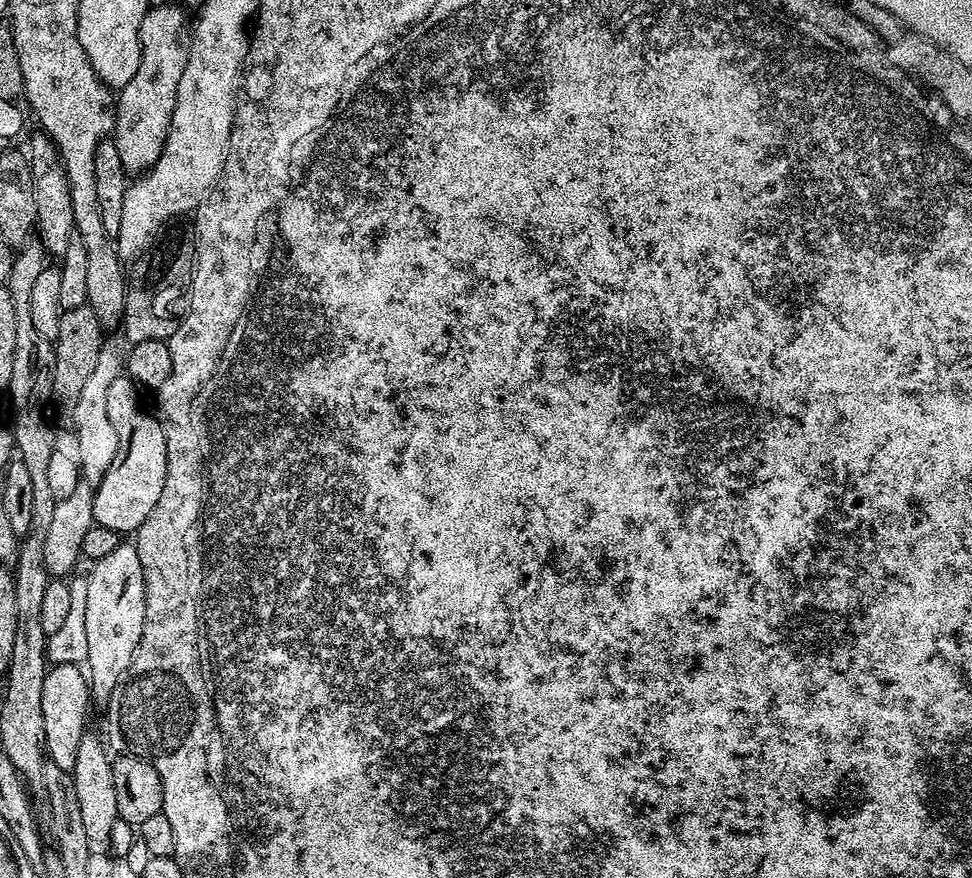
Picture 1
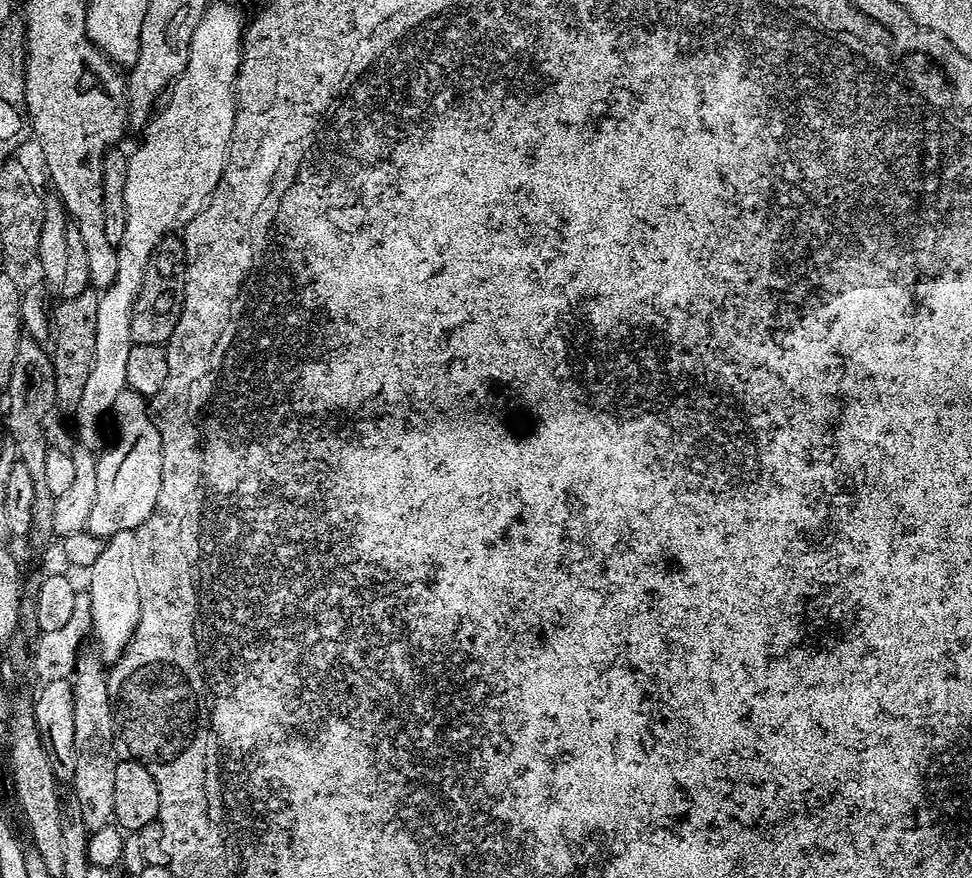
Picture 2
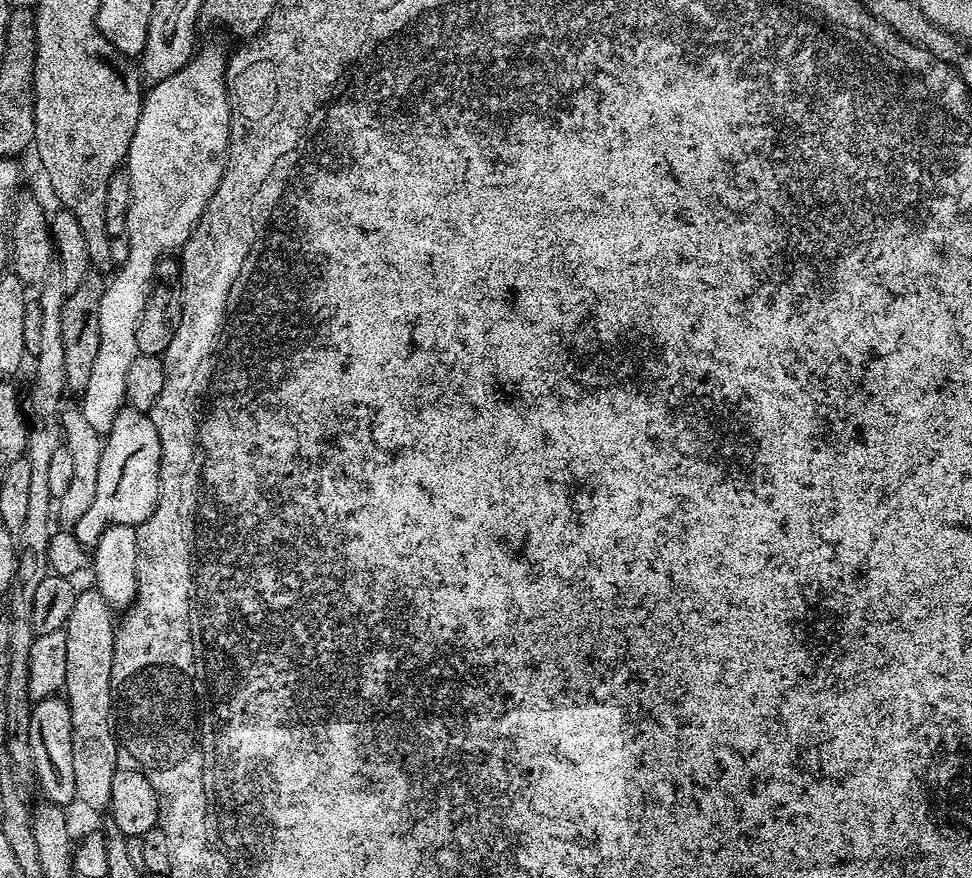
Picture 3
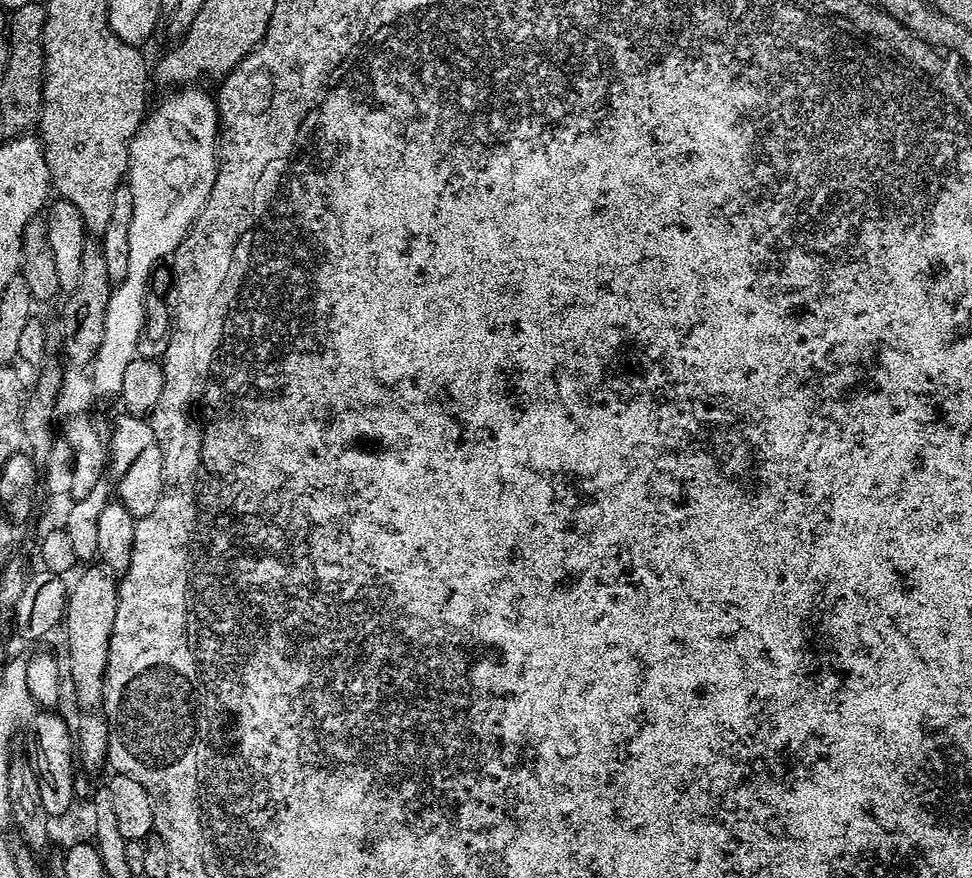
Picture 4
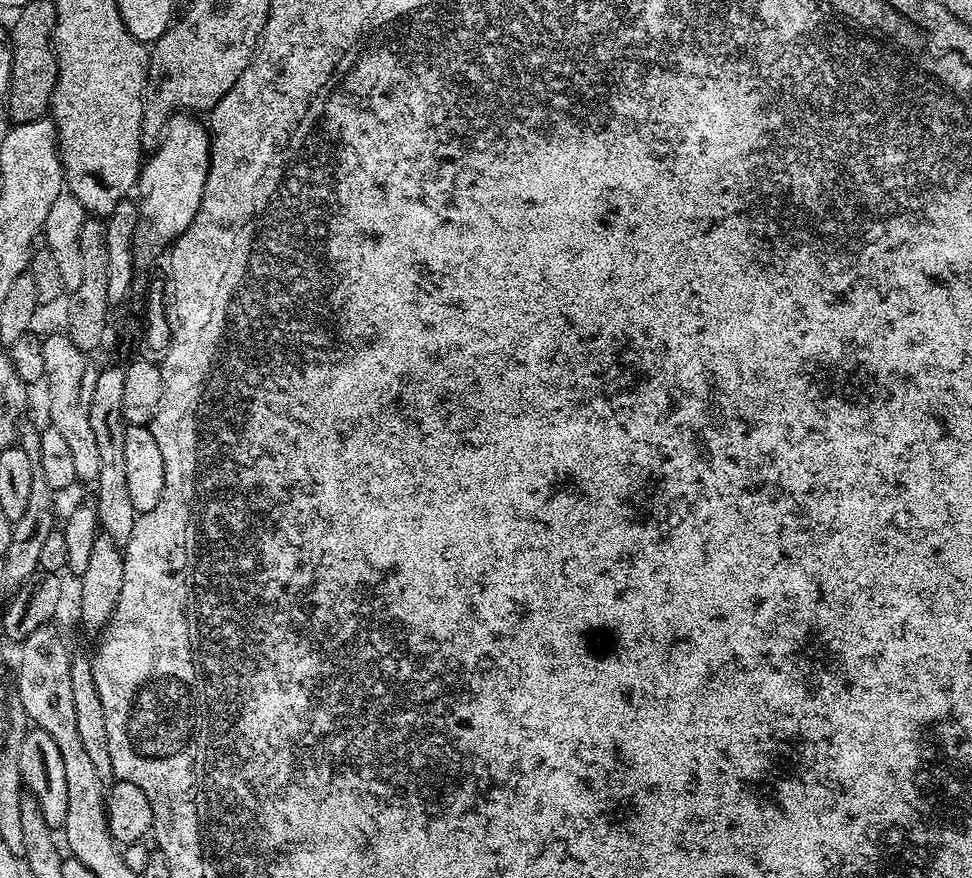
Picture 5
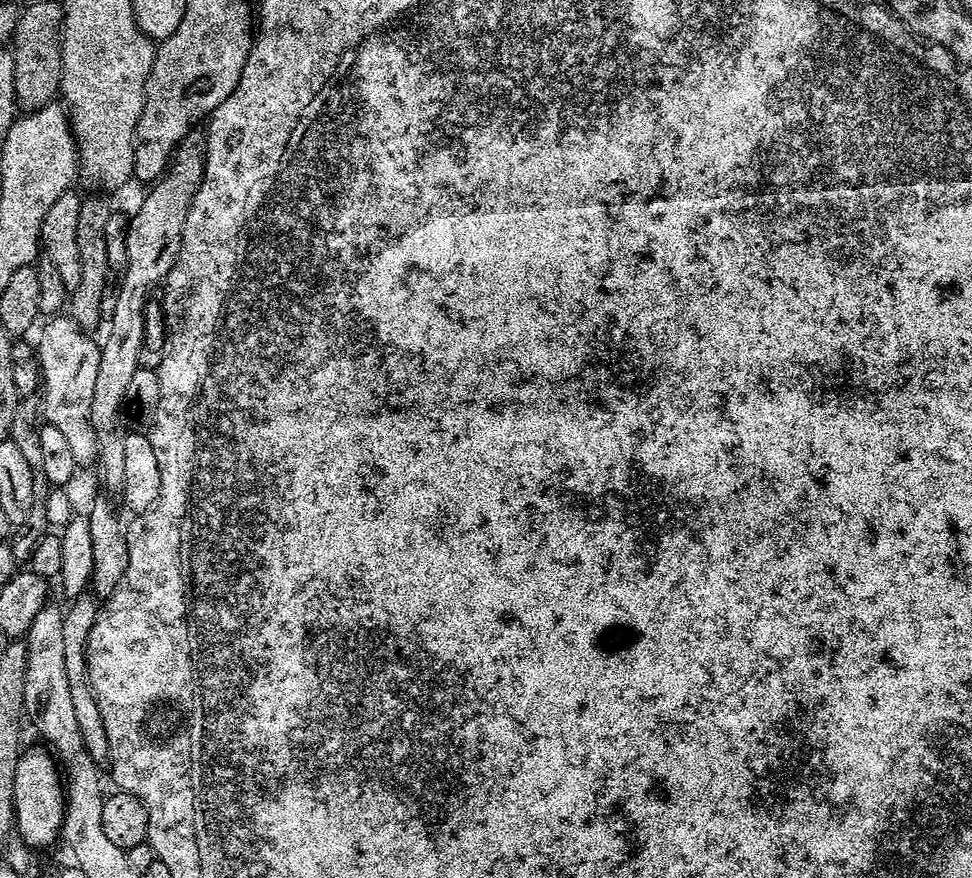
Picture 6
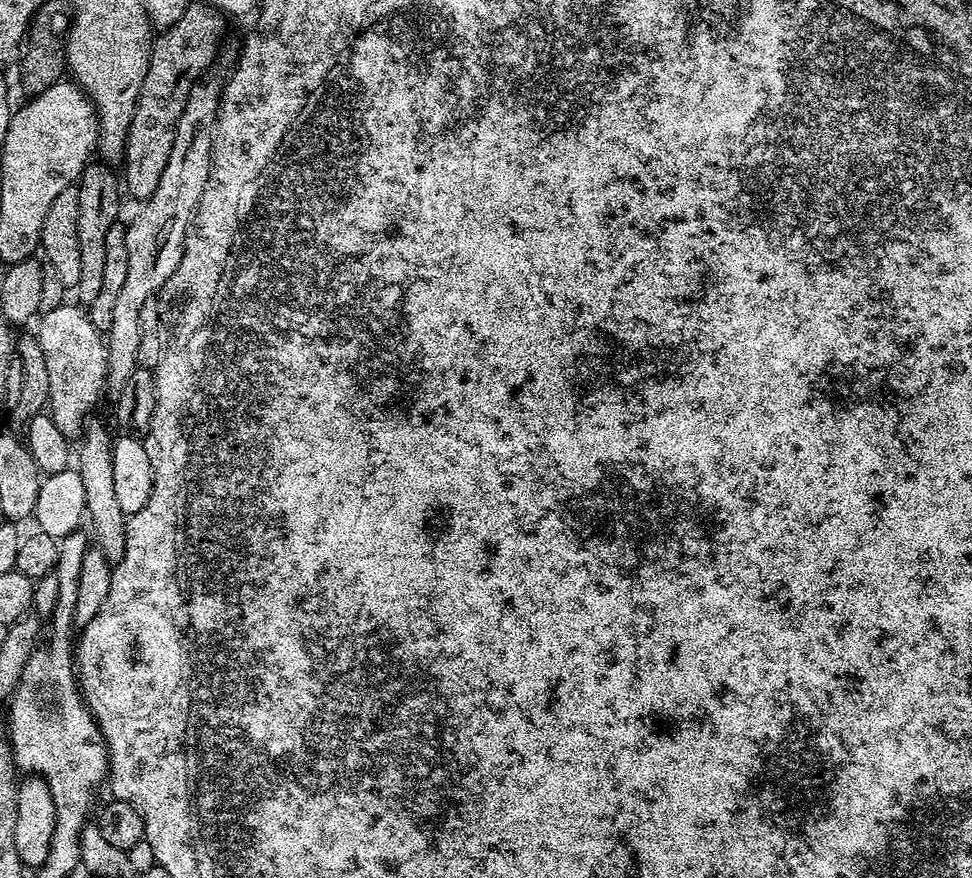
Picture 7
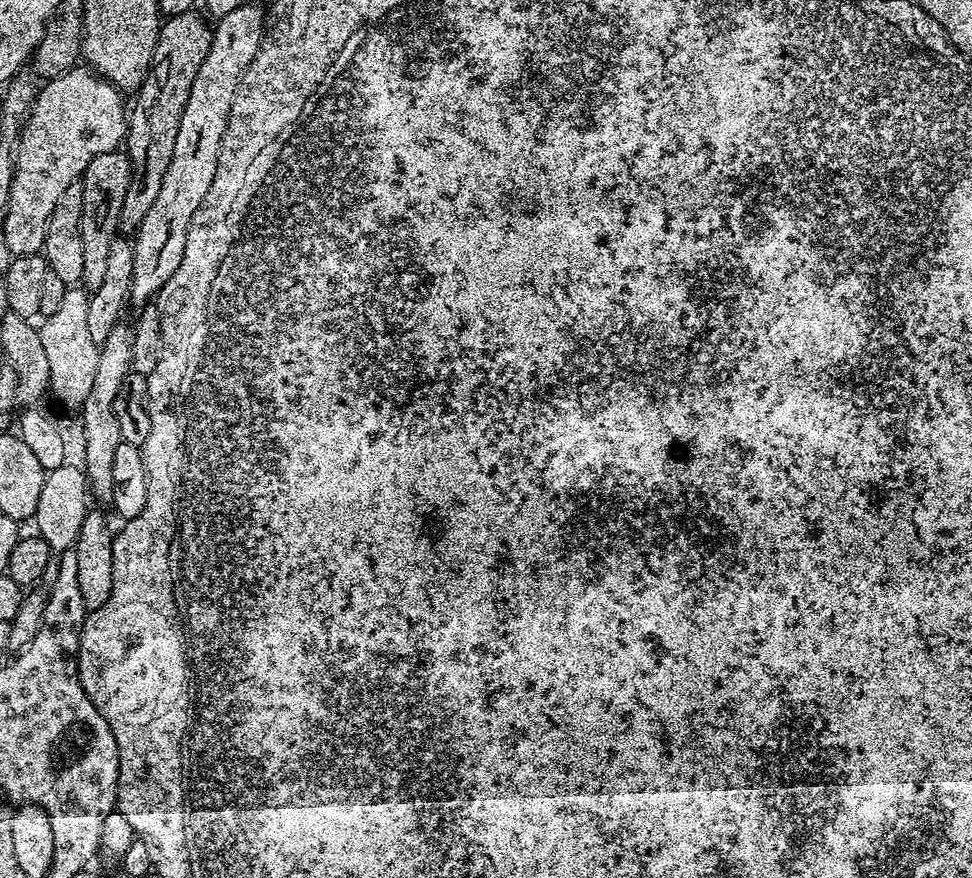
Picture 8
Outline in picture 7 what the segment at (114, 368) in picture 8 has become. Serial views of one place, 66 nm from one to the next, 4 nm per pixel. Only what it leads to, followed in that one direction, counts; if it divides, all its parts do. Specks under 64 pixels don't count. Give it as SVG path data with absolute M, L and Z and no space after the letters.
M93 414L88 417L87 420L84 421L84 434L82 437L82 441L80 443L81 446L79 448L78 446L78 471L80 473L80 476L82 478L82 485L83 485L83 493L85 495L85 513L86 513L86 520L89 524L92 523L92 528L90 527L91 535L94 537L94 544L95 547L100 548L102 550L102 554L106 554L106 558L108 559L109 564L115 566L116 564L122 562L122 554L124 553L124 550L126 548L126 530L124 529L125 523L126 523L126 517L124 514L124 511L122 510L122 506L118 506L118 498L116 497L115 491L114 491L114 458L112 457L112 445L114 443L114 436L113 433L108 433L108 428L106 425L103 424L102 421L98 418L99 415Z

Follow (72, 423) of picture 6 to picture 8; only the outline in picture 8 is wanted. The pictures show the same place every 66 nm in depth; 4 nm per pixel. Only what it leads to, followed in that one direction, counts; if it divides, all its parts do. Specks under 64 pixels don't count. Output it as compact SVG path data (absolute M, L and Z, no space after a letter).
M72 286L59 297L56 309L48 316L44 325L39 325L43 349L47 353L50 366L50 392L56 395L60 404L72 410L79 410L90 395L94 383L94 373L98 371L99 347L90 338L90 330L86 319L86 306L89 293L83 287Z

